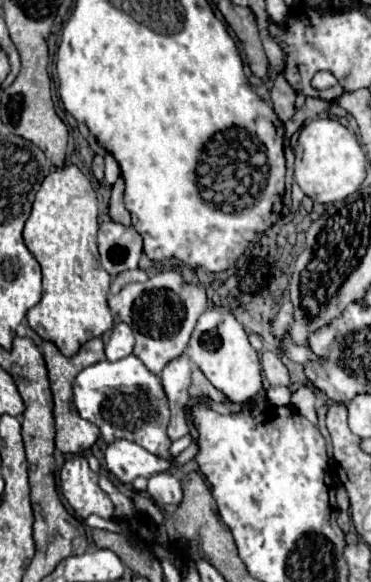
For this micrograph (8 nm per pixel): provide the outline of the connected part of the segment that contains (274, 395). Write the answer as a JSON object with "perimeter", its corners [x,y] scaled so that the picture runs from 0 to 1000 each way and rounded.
{"perimeter":[[[747,662],[747,665],[730,665],[725,672],[720,672],[720,686],[736,692],[736,696],[774,696],[779,692],[779,668],[774,665],[757,665],[757,662]]]}

